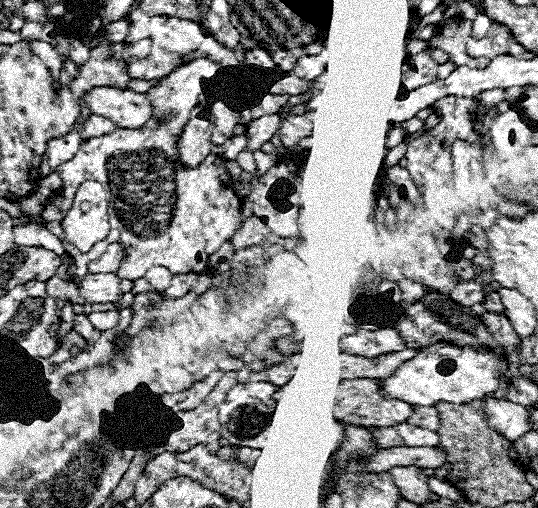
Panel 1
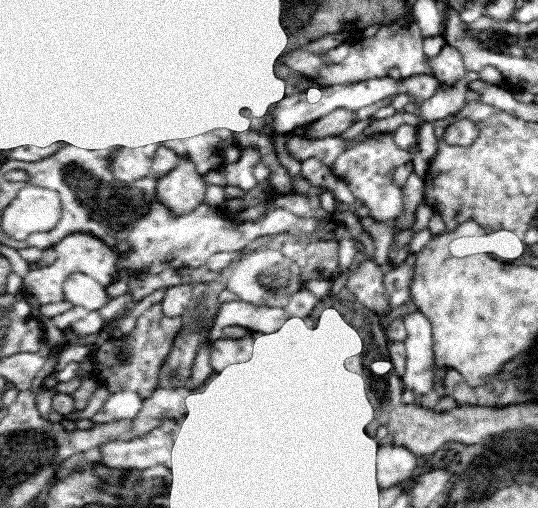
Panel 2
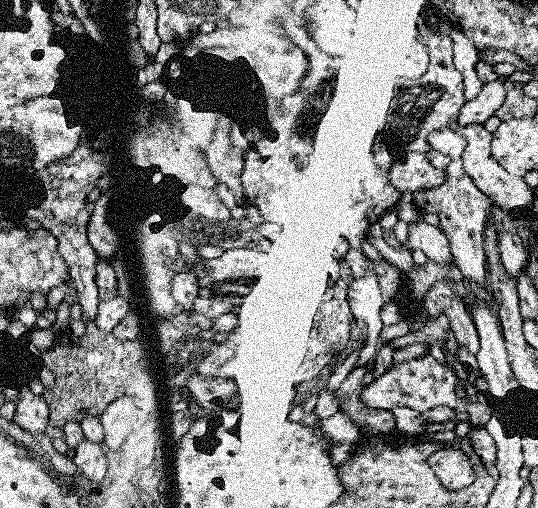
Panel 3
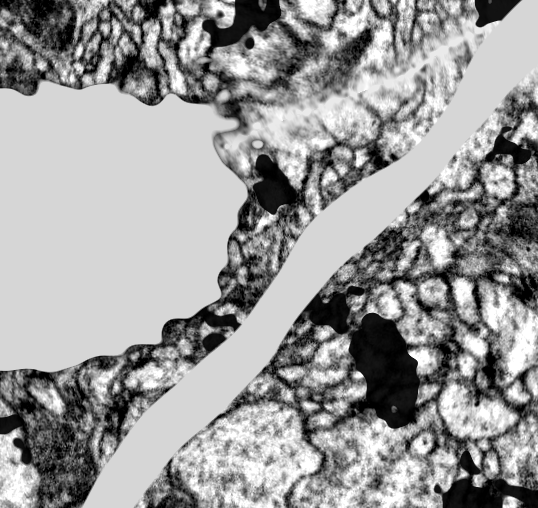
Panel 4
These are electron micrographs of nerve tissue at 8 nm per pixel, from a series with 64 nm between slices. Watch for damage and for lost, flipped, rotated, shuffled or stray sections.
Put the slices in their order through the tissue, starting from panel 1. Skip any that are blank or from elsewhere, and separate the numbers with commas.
1, 3, 2, 4

